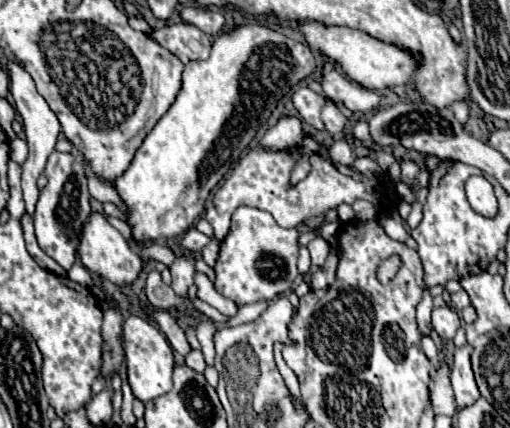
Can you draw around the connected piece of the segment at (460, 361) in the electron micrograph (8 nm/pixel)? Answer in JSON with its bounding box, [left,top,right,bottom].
[450,346,480,408]

